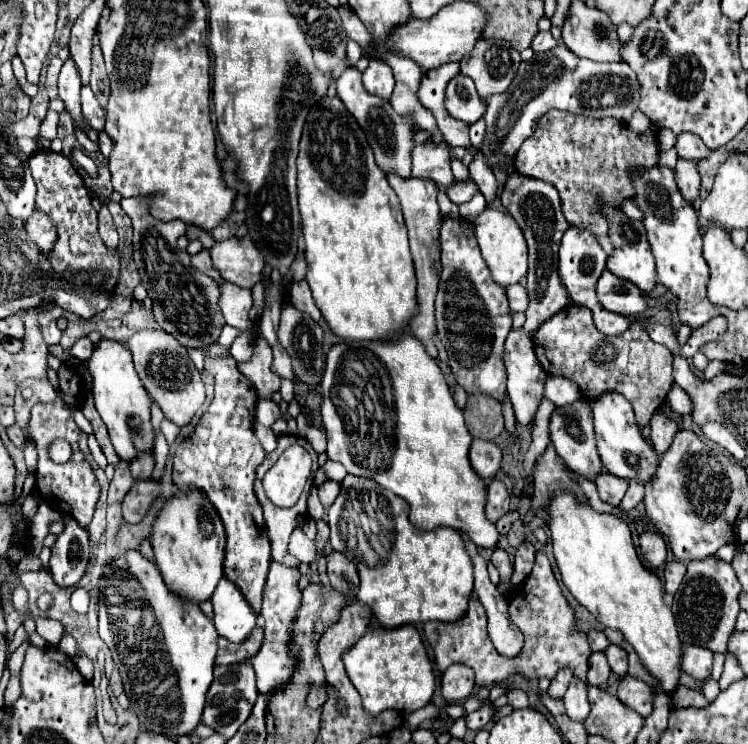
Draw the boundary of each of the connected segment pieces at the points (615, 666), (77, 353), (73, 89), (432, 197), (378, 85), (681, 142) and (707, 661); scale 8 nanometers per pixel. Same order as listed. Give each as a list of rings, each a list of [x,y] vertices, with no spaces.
[[[610,645],[606,649],[606,657],[608,657],[608,665],[612,669],[612,673],[616,675],[626,675],[626,669],[628,669],[628,663],[626,663],[626,651],[620,649],[618,645]]]
[[[82,337],[82,339],[78,339],[78,341],[74,343],[74,347],[72,347],[70,351],[72,351],[72,355],[74,355],[76,359],[88,361],[90,355],[92,355],[92,351],[94,351],[94,343],[92,343],[88,337]]]
[[[68,59],[68,61],[64,61],[64,65],[60,69],[60,75],[58,75],[58,95],[66,103],[66,111],[74,119],[86,123],[82,113],[78,111],[78,107],[80,107],[80,89],[82,89],[82,83],[80,83],[78,69],[76,69],[74,61]]]
[[[388,175],[388,183],[396,191],[400,199],[400,207],[404,213],[404,221],[408,227],[408,237],[410,237],[410,251],[414,257],[414,267],[416,267],[416,279],[418,279],[418,307],[420,313],[412,319],[410,323],[410,333],[422,341],[426,347],[426,353],[430,357],[438,357],[436,345],[434,345],[434,331],[436,331],[436,321],[434,321],[434,299],[436,299],[436,289],[438,289],[438,273],[436,273],[436,263],[440,259],[440,223],[442,215],[436,203],[438,187],[426,179],[424,183],[420,179],[400,179],[398,175]]]
[[[372,57],[366,71],[362,73],[362,83],[370,95],[376,95],[388,101],[394,91],[394,75],[390,65]]]
[[[682,133],[678,137],[676,151],[678,151],[680,157],[694,159],[694,161],[702,161],[702,159],[708,159],[710,157],[710,149],[702,143],[702,139],[698,139],[692,133]]]
[[[686,645],[684,649],[686,649],[684,655],[682,655],[682,669],[684,669],[684,673],[692,675],[698,681],[708,679],[714,653],[710,649],[694,647],[694,645]]]

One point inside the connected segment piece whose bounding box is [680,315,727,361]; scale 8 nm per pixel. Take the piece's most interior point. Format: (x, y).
(715, 328)

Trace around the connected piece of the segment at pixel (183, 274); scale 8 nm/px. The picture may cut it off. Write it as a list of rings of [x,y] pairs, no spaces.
[[[134,197],[134,199],[122,199],[122,209],[132,219],[132,245],[134,245],[134,263],[140,271],[140,281],[148,291],[148,297],[152,299],[152,313],[158,321],[158,325],[174,335],[182,345],[194,347],[194,349],[206,349],[206,343],[218,341],[222,327],[226,325],[222,311],[218,307],[220,291],[216,283],[202,275],[200,271],[194,271],[190,263],[190,255],[186,251],[180,251],[176,245],[176,239],[184,235],[186,223],[182,221],[156,221],[148,213],[148,201]]]

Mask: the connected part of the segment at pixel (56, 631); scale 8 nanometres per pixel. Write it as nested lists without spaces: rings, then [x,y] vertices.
[[[36,617],[36,631],[46,639],[48,647],[58,647],[60,639],[62,639],[62,633],[64,633],[64,627],[62,623],[54,621],[54,619],[48,619],[48,617]]]

